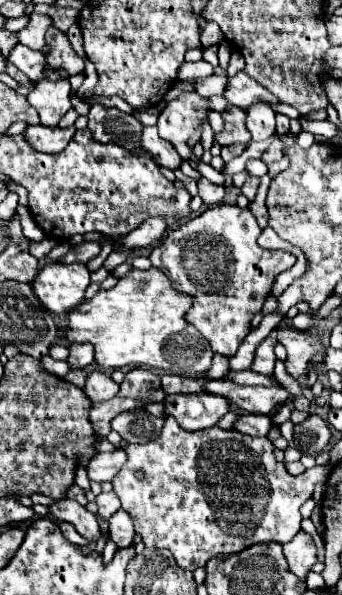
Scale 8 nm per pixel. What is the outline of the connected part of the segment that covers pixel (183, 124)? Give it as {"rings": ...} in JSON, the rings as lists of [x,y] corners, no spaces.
{"rings":[[[185,92],[171,100],[165,110],[159,114],[159,134],[167,142],[173,144],[173,148],[179,152],[183,160],[191,158],[191,148],[187,146],[187,140],[195,130],[201,128],[201,118],[207,118],[209,108],[207,100],[199,94]]]}

